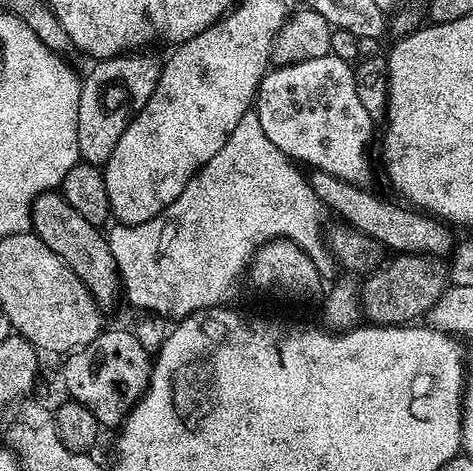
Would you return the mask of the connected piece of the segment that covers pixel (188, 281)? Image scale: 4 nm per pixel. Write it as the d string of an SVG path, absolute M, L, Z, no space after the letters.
M251 109L244 113L242 120L238 120L238 128L234 128L234 132L230 132L228 139L222 144L222 149L192 177L190 184L186 184L186 188L182 188L182 196L178 196L178 200L174 200L174 204L170 204L161 214L154 216L150 220L146 220L142 224L134 224L133 226L123 224L113 225L113 230L109 229L106 237L110 244L110 252L114 256L116 267L120 273L123 297L125 299L128 297L129 304L137 306L140 312L159 314L167 320L179 320L187 318L189 314L193 314L199 310L209 310L212 306L227 303L229 301L227 298L231 296L232 289L239 284L240 277L243 274L245 277L246 271L251 267L252 260L255 258L257 252L266 243L274 242L277 238L288 238L294 244L301 246L310 256L310 260L314 260L314 264L318 268L320 275L328 276L328 273L332 269L337 269L338 263L330 249L329 243L326 241L323 213L325 214L325 211L322 209L318 196L311 190L305 171L281 150L274 148L274 144L270 144L266 132L262 132L262 123L258 121L255 109Z

